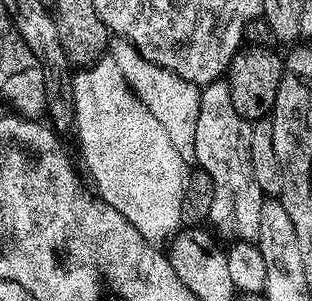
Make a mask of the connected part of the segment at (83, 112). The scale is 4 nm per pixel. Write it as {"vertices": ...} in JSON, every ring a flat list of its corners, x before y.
{"vertices":[[104,58,74,74,75,81,69,93,75,113,73,136,79,139,79,152,95,183,94,191,98,199,121,213,142,234,143,239,160,242,163,238,167,240,174,237,180,231,178,228,181,228,181,198,189,175,189,168,183,165,186,164,185,157,179,153,177,146,173,146,169,134,165,134,165,126,161,126,161,122,157,122,157,118,145,110,137,94,133,94,121,70,117,70,117,62]]}

